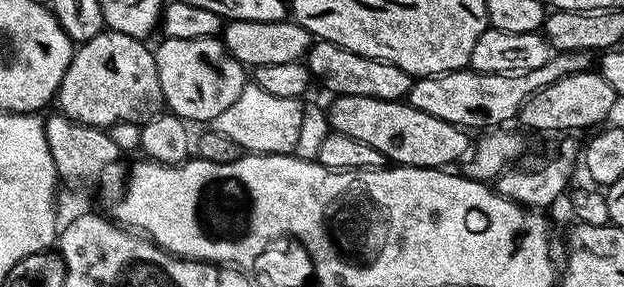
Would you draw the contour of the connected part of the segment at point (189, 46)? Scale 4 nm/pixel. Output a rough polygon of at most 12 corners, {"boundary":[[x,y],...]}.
{"boundary":[[216,37],[155,46],[164,105],[212,123],[247,85]]}

